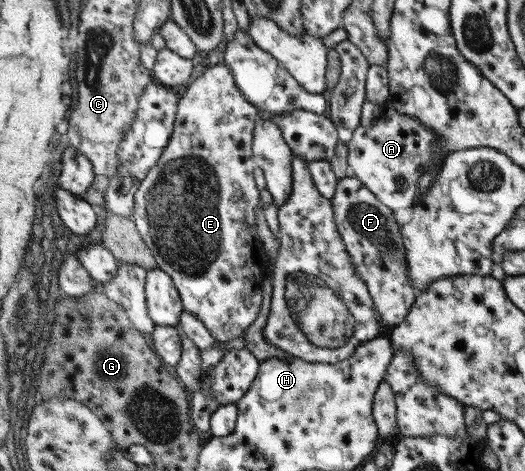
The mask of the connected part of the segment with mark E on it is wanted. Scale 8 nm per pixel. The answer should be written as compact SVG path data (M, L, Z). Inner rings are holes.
M224 63L207 68L201 76L197 77L187 87L185 95L180 98L176 128L173 131L172 139L168 147L165 148L164 156L161 158L160 163L157 163L149 171L147 178L141 183L136 194L136 212L134 212L133 219L142 238L144 238L144 241L154 253L158 268L172 276L184 302L184 310L200 318L218 342L229 342L229 340L235 340L235 338L243 336L244 332L256 322L264 303L264 287L268 283L265 280L267 270L263 268L263 264L251 264L251 262L265 262L266 259L266 256L261 254L263 250L257 250L257 246L255 246L255 244L261 244L259 232L257 232L257 222L255 222L255 218L249 218L249 216L257 216L257 204L261 202L261 194L259 194L259 188L255 184L255 174L253 174L253 170L255 170L255 162L253 162L254 132L259 119L260 110L255 104L249 102L248 98L238 88L232 68L229 68Z

